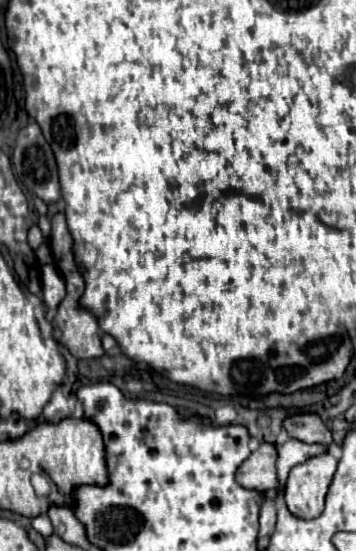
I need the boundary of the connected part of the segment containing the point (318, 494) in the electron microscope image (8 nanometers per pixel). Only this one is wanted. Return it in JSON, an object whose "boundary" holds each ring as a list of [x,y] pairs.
{"boundary":[[[325,452],[309,458],[289,472],[283,498],[293,516],[311,520],[323,512],[325,494],[333,480],[335,468],[337,460],[329,452]]]}

